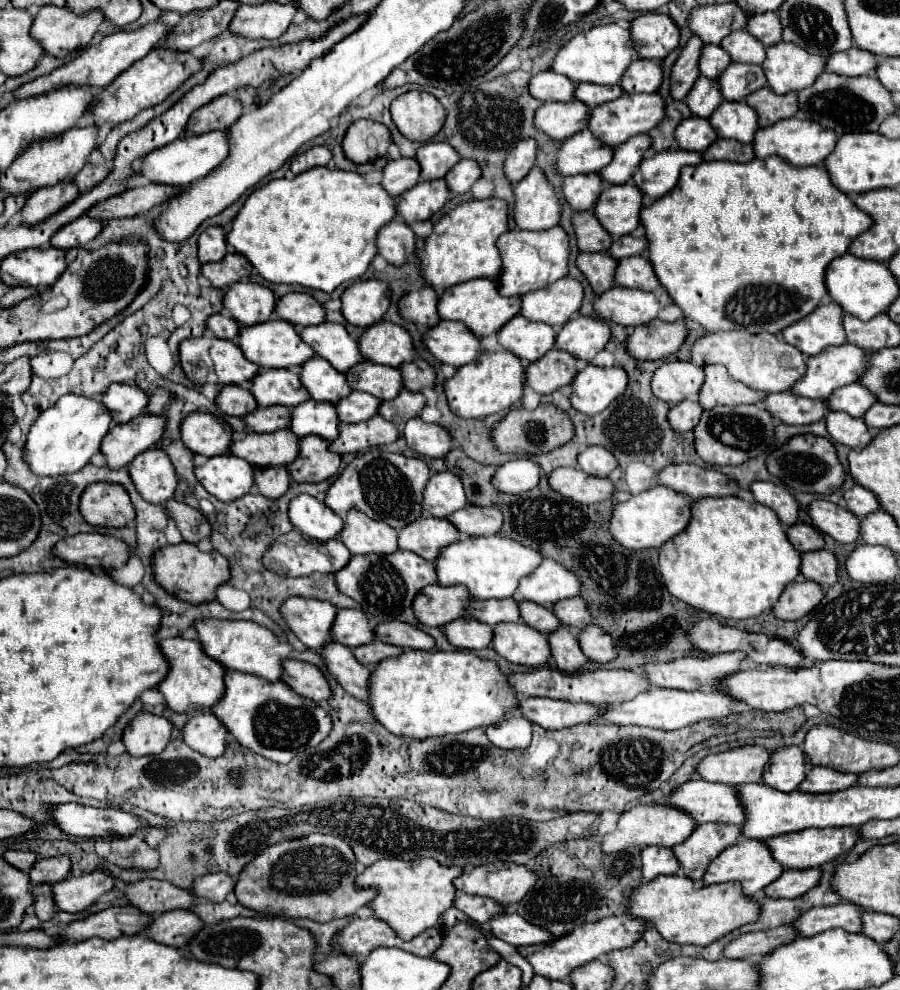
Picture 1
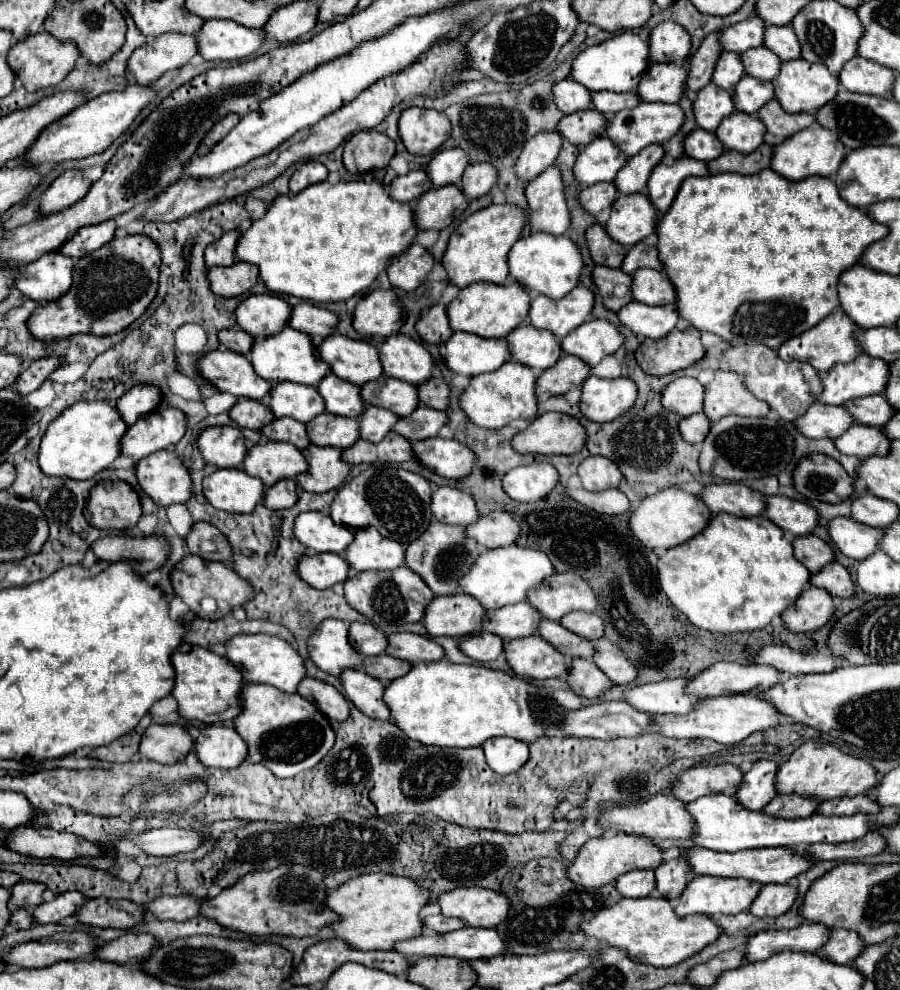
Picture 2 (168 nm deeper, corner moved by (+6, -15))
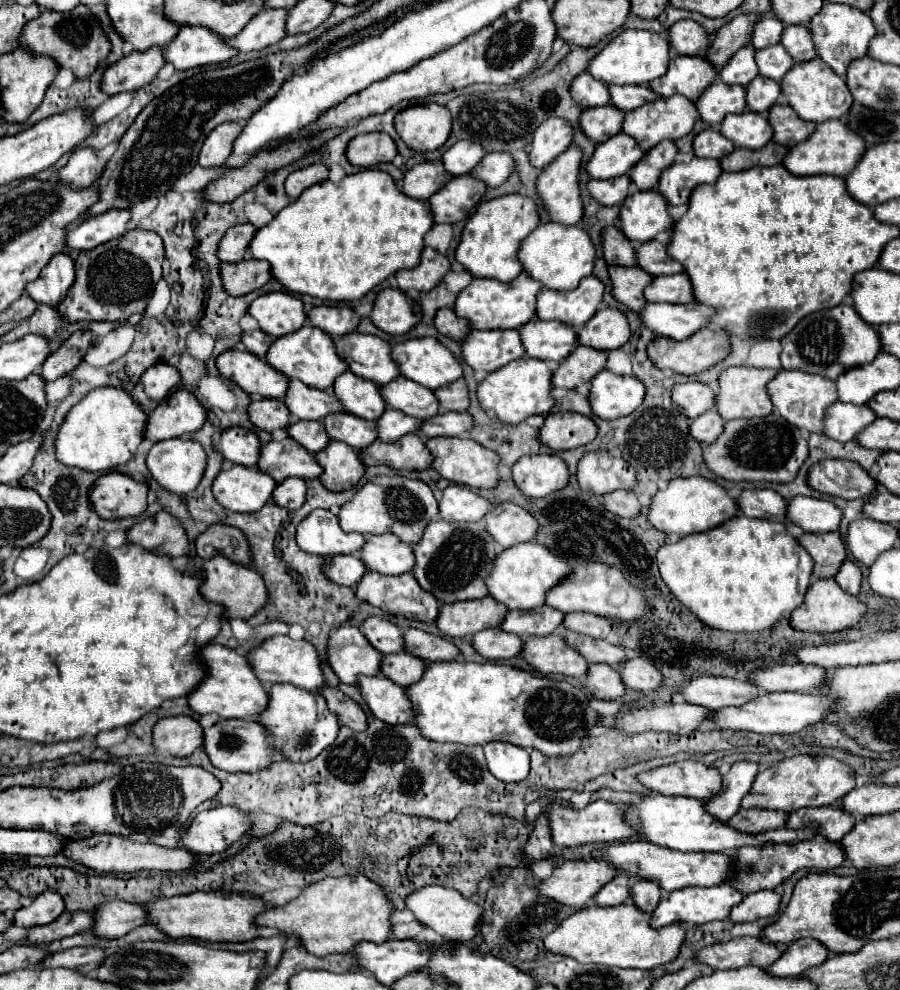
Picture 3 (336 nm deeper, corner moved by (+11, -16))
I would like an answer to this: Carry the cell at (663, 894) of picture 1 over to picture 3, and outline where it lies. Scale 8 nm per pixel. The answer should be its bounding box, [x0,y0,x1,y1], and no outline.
[544,904,684,970]

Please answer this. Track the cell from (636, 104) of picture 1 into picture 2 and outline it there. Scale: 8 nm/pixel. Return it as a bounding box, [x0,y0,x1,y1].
[603,103,683,157]

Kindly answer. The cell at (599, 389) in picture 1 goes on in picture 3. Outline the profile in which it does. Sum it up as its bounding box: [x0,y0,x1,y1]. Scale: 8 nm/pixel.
[590,370,646,418]

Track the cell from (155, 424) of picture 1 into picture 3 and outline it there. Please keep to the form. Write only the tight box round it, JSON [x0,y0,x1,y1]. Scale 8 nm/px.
[146,390,206,442]

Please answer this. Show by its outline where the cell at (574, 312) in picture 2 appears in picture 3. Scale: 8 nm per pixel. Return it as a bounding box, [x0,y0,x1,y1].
[536,276,604,330]

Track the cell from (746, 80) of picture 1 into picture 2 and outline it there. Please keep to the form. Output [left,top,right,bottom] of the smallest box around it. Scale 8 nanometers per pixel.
[731,75,773,113]

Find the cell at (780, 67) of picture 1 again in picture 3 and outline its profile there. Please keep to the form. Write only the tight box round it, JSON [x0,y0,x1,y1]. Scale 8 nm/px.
[780,58,854,122]

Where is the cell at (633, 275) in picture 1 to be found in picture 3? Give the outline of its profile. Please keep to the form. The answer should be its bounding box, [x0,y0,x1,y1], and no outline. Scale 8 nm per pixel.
[644,274,694,304]

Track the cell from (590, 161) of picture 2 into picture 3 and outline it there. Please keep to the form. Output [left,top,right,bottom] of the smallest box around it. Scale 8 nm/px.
[586,134,646,178]

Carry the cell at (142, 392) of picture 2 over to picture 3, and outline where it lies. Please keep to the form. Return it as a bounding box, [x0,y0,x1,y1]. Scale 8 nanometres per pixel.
[132,364,180,412]

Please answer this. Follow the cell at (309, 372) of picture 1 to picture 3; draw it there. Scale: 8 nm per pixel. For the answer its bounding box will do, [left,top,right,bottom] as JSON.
[334,372,386,420]

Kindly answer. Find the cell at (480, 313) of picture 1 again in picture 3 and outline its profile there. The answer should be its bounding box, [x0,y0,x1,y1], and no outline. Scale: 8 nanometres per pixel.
[454,272,542,330]

